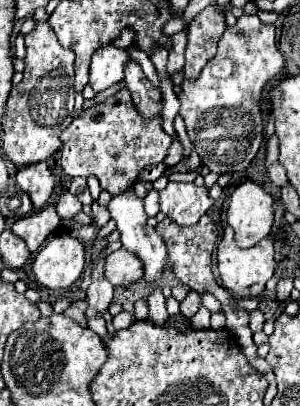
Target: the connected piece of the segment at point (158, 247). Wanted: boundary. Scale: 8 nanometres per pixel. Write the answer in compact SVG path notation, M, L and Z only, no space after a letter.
M127 190L125 194L117 194L113 196L113 200L109 202L109 212L111 212L111 218L117 222L117 228L121 232L121 244L125 250L129 250L131 254L135 254L141 264L143 264L143 280L153 284L157 282L163 272L165 272L165 266L167 266L167 248L165 248L165 242L163 238L155 232L155 228L149 228L145 222L147 222L147 214L143 210L143 200L137 198L133 194L133 190Z

